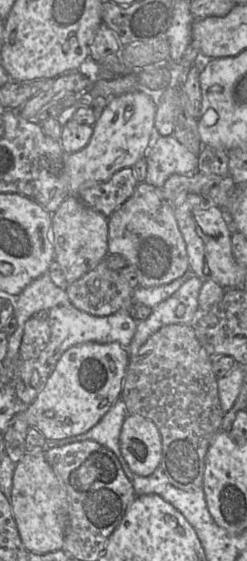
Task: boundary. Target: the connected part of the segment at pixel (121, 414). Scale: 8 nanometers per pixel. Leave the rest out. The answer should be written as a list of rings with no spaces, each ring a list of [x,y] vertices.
[[[120,397],[102,419],[89,431],[60,440],[46,439],[44,450],[46,451],[49,448],[60,447],[74,442],[93,440],[111,450],[120,459],[119,457],[123,456],[119,438],[123,422],[128,414],[126,403]]]

